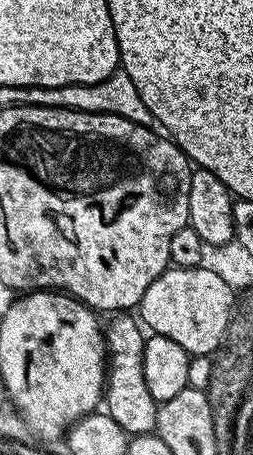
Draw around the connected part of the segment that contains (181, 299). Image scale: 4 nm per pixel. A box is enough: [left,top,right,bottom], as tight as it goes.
[136,267,235,357]

